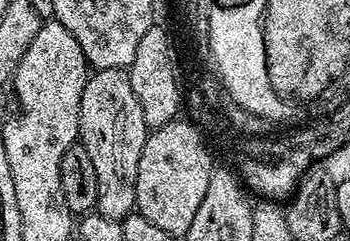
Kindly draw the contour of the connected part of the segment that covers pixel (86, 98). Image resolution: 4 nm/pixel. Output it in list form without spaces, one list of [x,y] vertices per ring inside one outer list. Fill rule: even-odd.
[[[125,69],[94,70],[87,77],[80,100],[78,136],[92,159],[92,168],[96,168],[97,213],[121,220],[135,209],[136,176],[147,133],[144,112],[140,112],[140,100],[132,92],[129,73]]]

